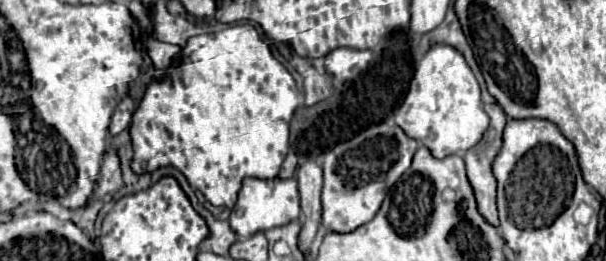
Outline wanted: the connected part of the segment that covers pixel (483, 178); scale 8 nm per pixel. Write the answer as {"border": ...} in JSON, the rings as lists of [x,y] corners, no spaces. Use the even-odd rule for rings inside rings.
{"border":[[[485,104],[485,112],[489,116],[489,128],[483,134],[481,142],[465,152],[465,166],[467,166],[467,180],[473,188],[477,210],[479,214],[495,228],[499,228],[497,206],[495,206],[495,190],[497,182],[491,172],[491,162],[499,154],[501,148],[501,134],[505,128],[505,112],[499,104]]]}

